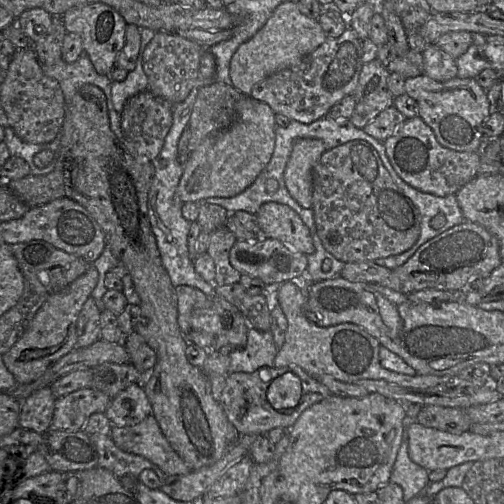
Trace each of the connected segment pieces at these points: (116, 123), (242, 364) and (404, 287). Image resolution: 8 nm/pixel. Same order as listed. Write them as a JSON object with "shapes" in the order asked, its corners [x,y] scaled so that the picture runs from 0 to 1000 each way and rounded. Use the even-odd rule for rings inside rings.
{"shapes":[[[[163,105],[149,123],[131,125],[123,117],[103,129],[81,129],[85,145],[115,161],[125,183],[129,212],[139,204],[151,183],[167,167],[185,167],[208,187],[214,212],[218,252],[224,264],[244,284],[238,224],[222,204],[220,165],[214,149],[194,147],[177,111]]],[[[494,649],[486,688],[454,702],[450,740],[498,740],[524,726],[544,728],[550,696],[538,657],[524,659]]],[[[919,438],[835,486],[758,565],[806,585],[839,573],[917,579],[937,554],[968,548],[996,522],[990,492],[990,476],[962,450]]]]}

